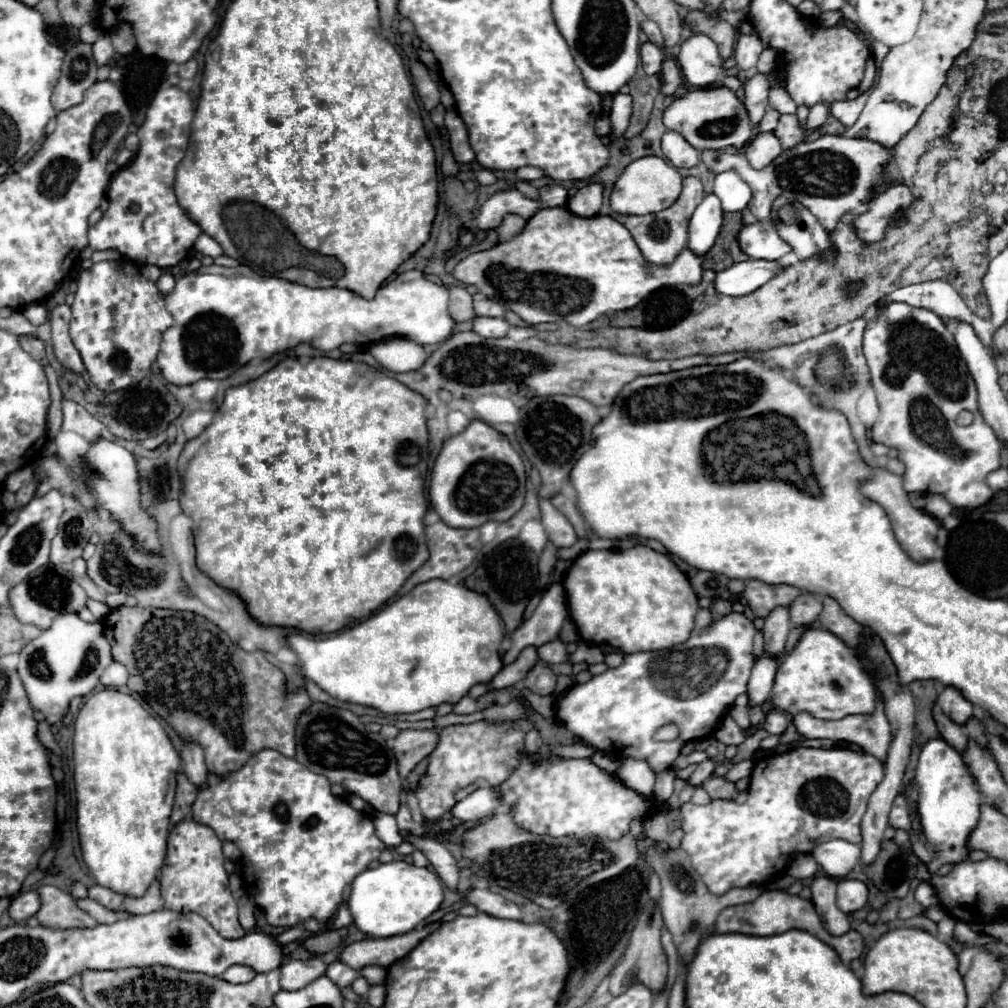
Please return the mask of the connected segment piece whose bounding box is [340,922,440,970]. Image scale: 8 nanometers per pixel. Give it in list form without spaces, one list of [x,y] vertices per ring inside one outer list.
[[[440,922],[418,926],[416,930],[400,936],[390,938],[368,938],[362,942],[354,942],[344,948],[340,960],[348,964],[350,968],[364,968],[370,964],[378,964],[382,968],[388,968],[396,960],[404,958],[422,938],[426,938],[430,932],[434,932],[440,926]]]

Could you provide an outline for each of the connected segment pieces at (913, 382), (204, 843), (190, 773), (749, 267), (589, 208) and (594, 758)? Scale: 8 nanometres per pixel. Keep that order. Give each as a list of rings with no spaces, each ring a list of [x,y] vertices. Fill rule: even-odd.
[[[890,302],[878,308],[876,318],[868,322],[864,332],[864,356],[870,368],[872,388],[880,404],[880,420],[872,426],[874,442],[898,450],[904,462],[904,488],[906,492],[942,494],[954,508],[978,508],[986,504],[994,492],[986,484],[986,474],[1000,468],[1002,446],[994,430],[982,420],[978,412],[976,384],[958,356],[958,348],[948,326],[930,310],[910,308],[902,302]],[[960,412],[972,412],[974,420],[966,426],[958,424]]]
[[[192,818],[180,820],[168,836],[166,864],[158,874],[160,892],[168,910],[176,912],[198,912],[204,916],[222,938],[236,940],[246,932],[238,922],[238,906],[230,892],[228,874],[224,868],[222,842],[212,828],[206,828]]]
[[[188,742],[182,744],[182,760],[184,760],[184,774],[188,776],[188,780],[198,786],[204,788],[206,786],[206,778],[208,778],[208,768],[204,762],[204,752],[202,748],[198,748],[198,744]]]
[[[746,260],[740,264],[732,264],[726,270],[716,272],[714,276],[714,288],[720,294],[730,296],[746,296],[766,284],[772,276],[776,276],[782,270],[778,262],[768,260]]]
[[[588,184],[582,190],[576,192],[574,198],[570,198],[568,208],[576,216],[596,216],[602,206],[602,184]]]
[[[596,752],[596,754],[588,756],[588,758],[590,758],[590,762],[596,764],[600,770],[604,770],[604,772],[608,772],[608,774],[618,774],[618,768],[620,768],[618,760],[614,760],[614,758],[610,758],[610,756],[602,754],[602,752]]]

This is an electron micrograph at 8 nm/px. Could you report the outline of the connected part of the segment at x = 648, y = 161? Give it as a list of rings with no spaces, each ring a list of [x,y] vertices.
[[[644,156],[640,160],[630,162],[624,168],[624,172],[620,174],[620,178],[612,188],[610,206],[618,214],[654,214],[672,206],[680,196],[680,192],[682,192],[682,176],[678,174],[678,170],[664,158]]]

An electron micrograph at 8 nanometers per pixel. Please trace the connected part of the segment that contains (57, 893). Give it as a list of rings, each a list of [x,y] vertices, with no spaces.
[[[40,886],[40,910],[36,918],[42,926],[48,928],[94,928],[98,922],[84,910],[80,910],[70,894],[62,892],[56,886]]]

